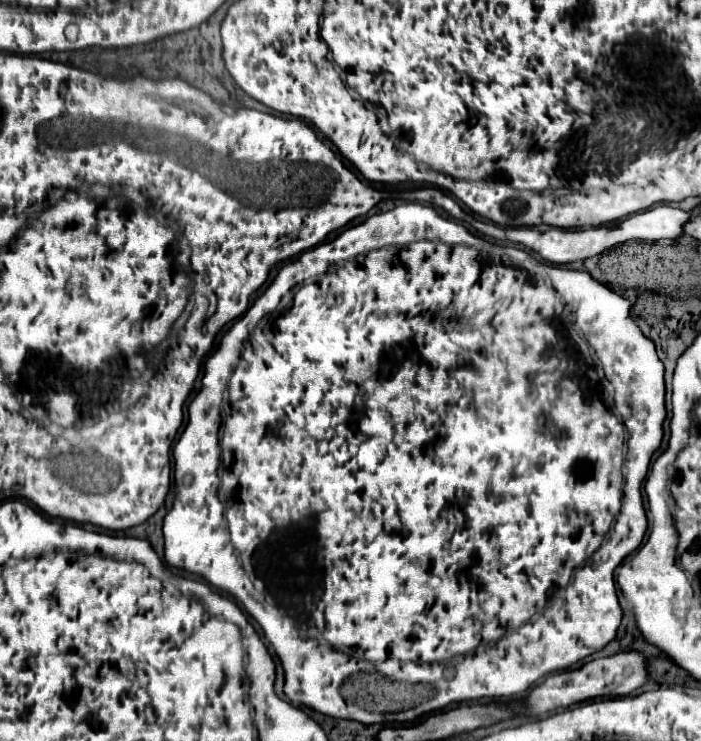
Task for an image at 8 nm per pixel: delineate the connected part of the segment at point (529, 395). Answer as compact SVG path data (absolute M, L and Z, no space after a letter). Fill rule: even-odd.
M403 203L403 205L399 205L399 207L395 207L395 209L391 209L391 211L387 211L387 213L379 213L379 215L373 215L373 217L369 217L369 219L367 219L367 221L363 221L363 223L361 223L361 225L355 225L355 227L351 227L351 229L345 229L345 231L343 231L343 233L339 233L339 235L337 235L337 237L335 237L335 239L333 239L333 241L329 241L329 243L321 243L321 245L317 245L317 247L313 247L313 249L309 249L309 251L305 251L305 253L303 253L303 255L301 255L301 257L297 257L297 259L295 259L295 261L291 261L291 263L287 263L287 265L283 265L283 267L281 267L281 271L279 271L279 273L277 273L277 277L275 277L275 279L273 279L273 283L271 283L271 285L269 285L269 287L267 287L267 289L265 289L265 291L263 291L263 295L261 295L261 297L259 297L259 299L257 299L257 301L255 301L255 303L253 303L253 305L251 305L251 309L247 309L247 313L245 313L245 315L243 315L243 317L239 317L239 319L237 319L237 321L235 321L235 323L233 323L233 325L231 325L231 329L229 329L229 331L227 331L227 333L225 333L225 337L223 337L223 339L221 339L221 343L219 343L219 349L217 349L217 351L215 351L215 353L213 353L213 355L209 355L209 359L207 359L207 361L205 361L205 375L203 375L203 381L201 381L201 383L203 383L203 385L201 385L201 391L199 391L199 393L197 393L197 397L195 397L195 399L193 399L193 401L191 401L191 405L189 405L189 419L187 419L187 425L185 425L185 429L183 429L183 433L181 433L181 436L180 436L180 438L179 438L179 441L176 441L176 443L175 443L175 444L174 444L174 446L173 446L173 457L175 457L175 503L173 503L173 509L171 509L171 511L169 511L169 513L167 513L167 517L165 517L165 523L163 523L163 535L165 535L165 559L167 559L167 563L171 563L171 565L175 565L175 567L181 567L181 569L187 569L187 571L191 571L191 573L195 573L195 575L199 575L199 577L203 577L203 579L205 579L205 581L207 581L207 583L209 583L209 585L213 585L213 587L215 587L215 589L219 589L219 591L225 591L225 593L229 593L229 595L233 595L233 597L235 597L235 599L237 599L237 601L239 601L239 603L241 603L241 605L243 605L243 607L245 607L245 611L247 611L247 613L249 613L249 615L251 615L251 617L253 617L253 619L255 619L255 621L257 621L257 623L259 623L259 625L261 625L261 629L263 629L263 635L265 635L265 639L267 639L267 641L269 641L269 643L271 643L271 647L273 647L273 649L275 649L275 653L277 653L277 657L279 657L279 659L281 659L281 663L283 663L283 669L285 669L285 687L283 687L283 691L285 691L285 695L287 695L287 697L289 697L289 699L291 699L291 701L293 701L293 703L297 703L297 705L305 705L305 707L311 707L311 709L313 709L313 711L317 711L317 713L325 713L325 715L333 715L333 717L335 717L335 719L351 719L351 721L359 721L359 723L363 723L363 725L373 725L373 723L383 723L383 725L385 725L385 723L413 723L413 721L417 721L417 719L421 719L421 717L425 717L425 715L429 715L429 713L433 713L433 711L439 711L439 709L445 709L445 707L449 707L449 705L451 705L451 703L469 703L469 701L477 701L477 699L495 699L495 697L515 697L515 695L523 695L523 693L525 693L525 691L529 691L529 689L531 689L531 687L533 687L533 685L535 685L535 683L537 683L537 681L539 681L539 679L541 679L541 677L545 677L545 675L549 675L549 673L557 673L557 671L565 671L565 669L569 669L569 667L573 667L573 665L575 665L575 663L579 663L579 661L581 661L581 659L585 659L585 657L589 657L589 655L593 655L593 653L597 653L597 651L601 651L601 649L603 649L603 647L605 647L605 645L607 645L607 643L609 643L609 641L613 641L613 639L615 639L615 633L617 633L617 629L619 629L619 625L621 625L621 619L623 619L623 609L621 609L621 605L619 605L619 599L617 599L617 591L615 591L615 583L613 583L613 569L615 569L615 567L617 567L617 565L619 565L619 563L621 563L621 561L623 561L623 559L625 559L625 557L627 557L627 555L629 555L629 553L631 553L631 551L635 551L635 549L637 549L637 547L639 547L639 545L641 545L641 541L643 541L643 537L645 537L645 531L647 531L647 515L645 515L645 509L643 509L643 499L641 499L641 481L643 481L643 479L645 479L645 475L647 475L647 469L649 469L649 463L651 463L651 457L653 457L653 453L655 453L655 451L657 451L657 449L659 449L659 447L661 447L661 441L663 441L663 423L665 423L665 417L667 417L667 411L665 411L665 379L663 379L663 363L661 363L661 359L659 359L659 357L657 357L657 351L655 351L655 345L653 345L653 341L651 341L651 339L647 339L647 337L645 337L645 335L643 335L643 333L641 333L641 329L639 329L639 327L637 327L637 325L635 325L635 323L633 323L633 319L631 319L631 315L629 315L629 311L631 311L631 303L629 303L629 301L627 301L627 299L623 299L623 297L621 297L621 295L617 295L617 293L615 293L615 291L611 291L611 289L609 289L609 287L605 287L605 285L601 285L601 283L599 283L599 281L595 281L595 279L593 279L593 277L591 277L591 275L589 275L589 273L587 273L587 271L577 271L577 269L561 269L561 267L557 267L557 265L545 265L545 267L543 267L543 269L545 269L545 273L547 273L547 275L549 275L549 279L551 279L551 283L553 283L553 287L555 287L555 289L553 289L553 287L551 287L551 283L545 283L545 279L547 279L547 275L541 275L541 271L543 271L543 269L541 269L541 267L539 267L539 265L537 265L537 263L533 263L533 261L535 261L535 259L533 259L533 257L531 257L531 255L529 255L529 253L527 253L527 252L525 252L525 251L523 251L523 250L519 250L519 249L507 249L507 247L501 247L501 245L491 245L491 243L487 243L487 241L485 241L485 239L481 239L481 241L483 241L483 243L481 243L481 245L473 245L473 243L477 243L477 237L475 237L475 235L471 235L471 233L469 233L469 231L467 231L467 229L465 229L465 227L463 227L463 225L459 225L459 223L455 223L455 221L447 221L447 219L443 219L443 217L439 217L439 215L437 215L437 213L435 213L435 211L433 211L433 209L431 209L431 207L427 207L427 205L419 205L419 203ZM521 254L523 254L523 255L522 255L522 256L523 256L523 258L529 258L529 261L523 261L523 262L529 262L529 263L521 263L521 268L520 268L520 267L519 267L519 265L517 265L517 263L519 263L519 262L522 262L522 260L521 260L521 261L519 261L519 256L521 256ZM283 297L289 297L289 299L291 299L291 303L287 303L287 305L281 305L281 301L283 301ZM559 319L560 319L560 321L561 321L561 323L562 323L562 327L563 327L563 328L564 328L564 330L565 330L565 333L567 333L567 336L568 336L568 338L569 338L569 339L574 339L574 340L572 340L572 343L573 343L573 344L574 344L574 345L573 345L573 347L574 347L574 348L575 348L575 349L576 349L576 351L577 351L577 352L578 352L578 353L579 353L579 354L580 354L580 356L581 356L581 358L582 358L582 354L583 354L583 365L569 365L569 361L567 361L567 357L565 357L565 353L563 353L563 347L561 347L561 339L559 339ZM225 387L227 387L227 393L229 393L229 395L227 395L227 401L225 401L225 405L223 405L223 411L225 411L225 429L223 429L223 439L221 439L221 447L219 447L219 425L221 425L221 401L223 401L223 391L225 391ZM614 397L615 397L615 409L617 409L617 413L619 413L619 415L621 415L621 419L623 419L623 421L622 421L622 420L621 420L621 419L620 419L620 418L618 418L618 417L617 417L617 416L616 416L616 415L613 415L613 413L611 413L611 407L613 407L613 404L614 404ZM221 451L223 451L223 465L221 465L221 479L219 479L219 475L217 475L217 469L219 469L219 463L221 463ZM221 503L223 503L223 505L225 505L225 515L227 515L227 519L229 519L229 527L227 527L227 525L226 525L226 521L227 521L227 519L225 519L225 515L223 515L223 511L221 511ZM267 515L283 515L283 517L281 517L281 521L267 521Z

